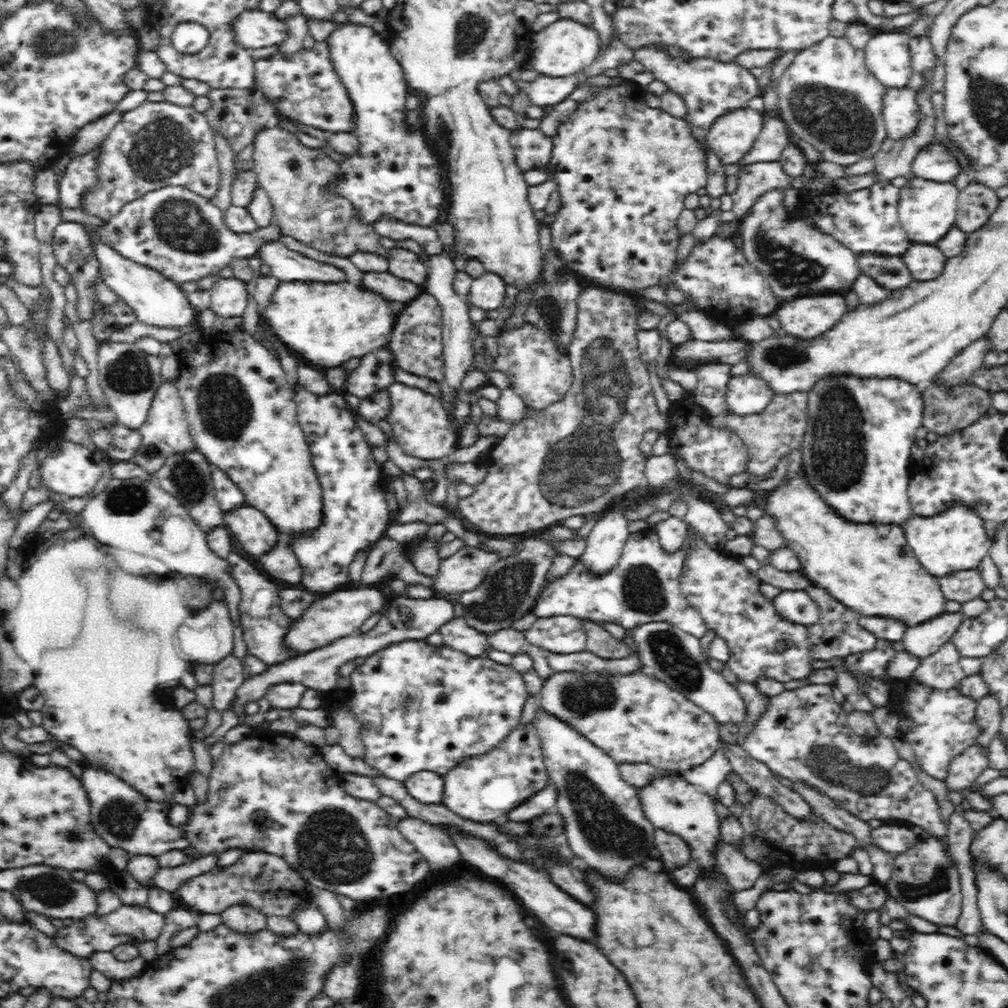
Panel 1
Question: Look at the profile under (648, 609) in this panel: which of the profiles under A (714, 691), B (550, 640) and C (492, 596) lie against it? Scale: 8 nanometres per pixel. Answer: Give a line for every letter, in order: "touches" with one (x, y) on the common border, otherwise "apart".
A: touches (669, 622)
B: touches (561, 614)
C: touches (537, 596)

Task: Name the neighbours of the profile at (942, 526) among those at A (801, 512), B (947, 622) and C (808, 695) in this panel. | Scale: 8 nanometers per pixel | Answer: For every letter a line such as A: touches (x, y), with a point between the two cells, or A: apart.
A: touches (915, 556)
B: apart
C: apart

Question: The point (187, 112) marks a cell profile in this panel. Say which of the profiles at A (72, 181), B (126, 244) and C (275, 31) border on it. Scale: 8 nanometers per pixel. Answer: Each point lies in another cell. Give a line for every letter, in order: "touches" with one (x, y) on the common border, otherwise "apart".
A: touches (99, 175)
B: touches (160, 187)
C: apart

